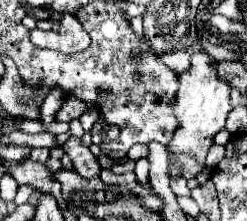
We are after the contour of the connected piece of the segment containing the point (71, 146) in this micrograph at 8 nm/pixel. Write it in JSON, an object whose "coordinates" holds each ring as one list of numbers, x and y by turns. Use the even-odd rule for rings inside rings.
{"coordinates":[[71,136,62,146,68,154,74,167,74,172,78,172,82,178,98,178,102,172,102,166,98,158,90,152,90,148,82,144,81,138]]}

